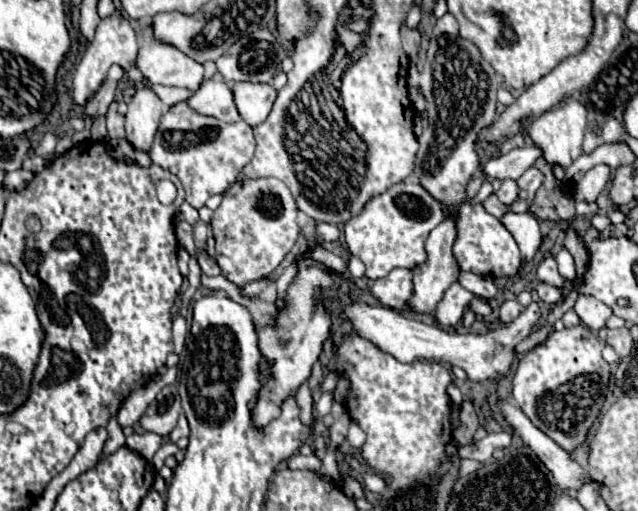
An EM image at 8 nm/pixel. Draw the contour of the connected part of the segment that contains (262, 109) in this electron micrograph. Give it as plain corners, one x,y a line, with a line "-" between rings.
235,83
233,95
241,117
251,127
257,127
271,113
277,91
267,83

